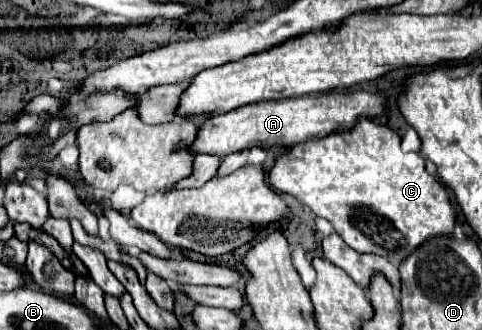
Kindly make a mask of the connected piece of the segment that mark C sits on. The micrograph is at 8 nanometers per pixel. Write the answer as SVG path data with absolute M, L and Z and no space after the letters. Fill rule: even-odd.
M357 118L355 126L353 128L339 128L339 130L333 130L329 136L325 138L319 138L319 140L313 140L313 142L303 142L303 144L297 144L297 146L291 146L289 150L285 150L281 156L275 158L275 164L273 168L269 170L269 182L275 190L281 190L281 192L287 192L291 196L295 196L299 202L303 202L305 206L309 206L317 216L323 216L327 218L335 232L345 240L345 244L349 244L351 248L355 248L357 252L373 252L373 254L379 254L387 260L405 260L411 250L415 250L419 244L423 244L427 238L431 236L437 236L437 234L453 234L453 224L455 224L455 210L449 202L449 194L445 192L445 188L425 170L425 162L421 158L421 154L417 152L409 152L405 154L401 150L401 138L395 130L391 130L389 126L385 124L379 124L375 120L369 120L369 118Z

